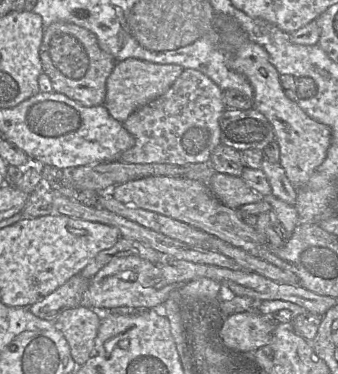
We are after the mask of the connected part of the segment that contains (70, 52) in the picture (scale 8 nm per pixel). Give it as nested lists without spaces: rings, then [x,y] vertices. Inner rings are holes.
[[[54,22],[44,29],[40,59],[42,72],[50,78],[54,92],[64,94],[83,106],[92,107],[104,104],[107,79],[113,71],[116,60],[100,47],[94,33],[70,22]]]

